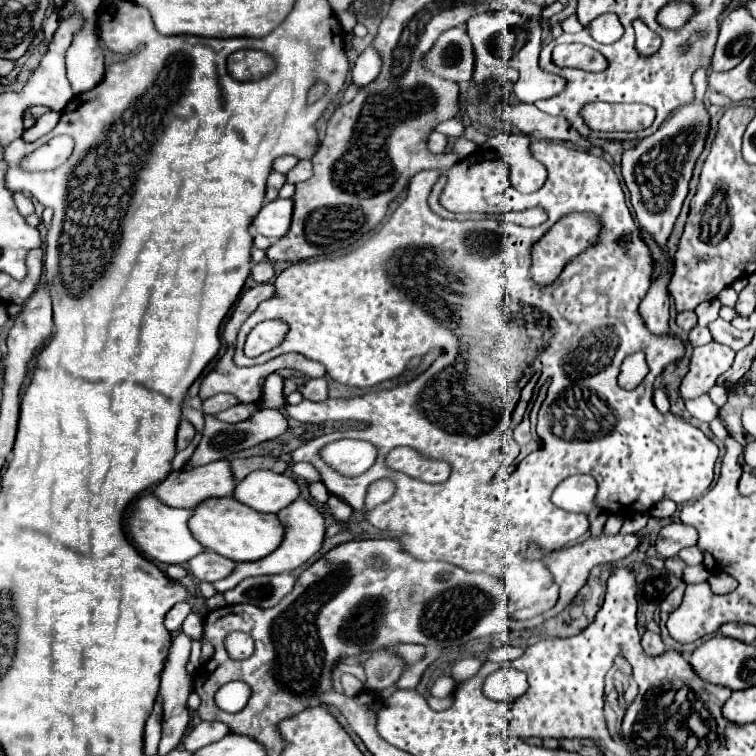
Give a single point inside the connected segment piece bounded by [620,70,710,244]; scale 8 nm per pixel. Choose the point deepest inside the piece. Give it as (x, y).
(657, 171)

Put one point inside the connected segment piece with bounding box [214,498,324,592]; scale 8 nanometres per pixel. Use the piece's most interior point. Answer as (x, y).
(304, 525)

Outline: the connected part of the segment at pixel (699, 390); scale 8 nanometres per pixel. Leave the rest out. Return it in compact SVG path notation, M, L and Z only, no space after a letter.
M714 340L706 346L694 348L690 358L690 370L680 386L682 396L694 398L708 392L716 384L716 378L730 368L734 354L736 352L732 348L718 344Z

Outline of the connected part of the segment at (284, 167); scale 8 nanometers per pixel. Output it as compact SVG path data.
M280 156L280 158L276 158L276 162L274 162L274 170L286 174L286 172L292 170L296 164L298 164L298 158L296 158L296 156Z

